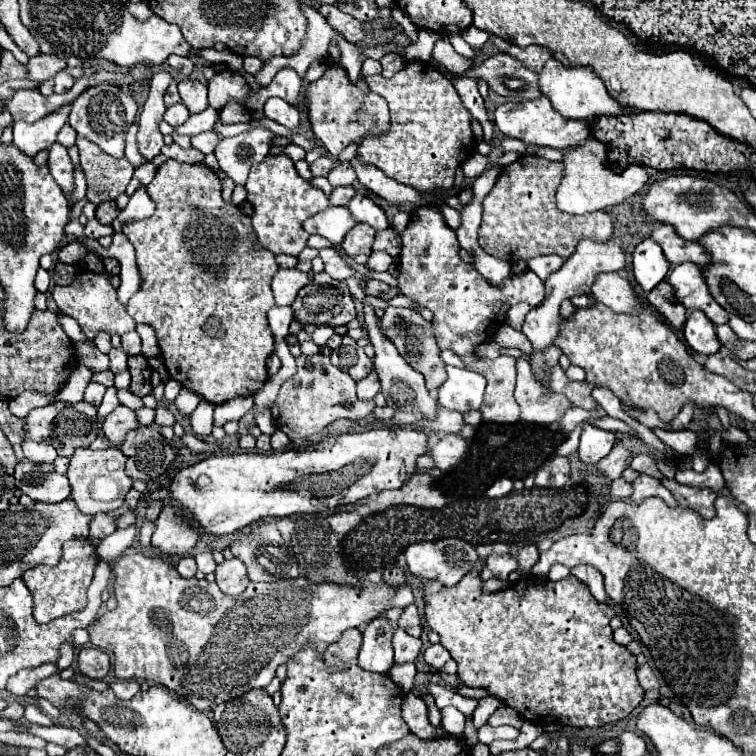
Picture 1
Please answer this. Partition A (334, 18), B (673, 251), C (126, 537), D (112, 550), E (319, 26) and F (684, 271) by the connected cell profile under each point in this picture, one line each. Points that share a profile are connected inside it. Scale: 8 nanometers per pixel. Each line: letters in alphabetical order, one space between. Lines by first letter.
A
B
C D
E
F

